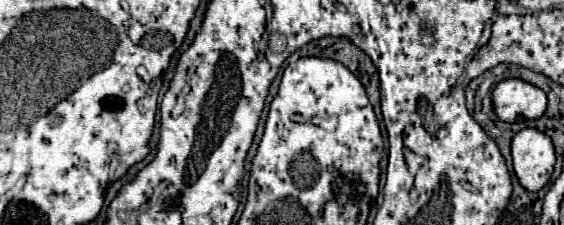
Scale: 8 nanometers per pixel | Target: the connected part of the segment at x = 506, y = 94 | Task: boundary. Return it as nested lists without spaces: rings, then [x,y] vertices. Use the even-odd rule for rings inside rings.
[[[505,79],[493,89],[493,109],[501,121],[539,119],[547,109],[545,93],[521,79]]]

